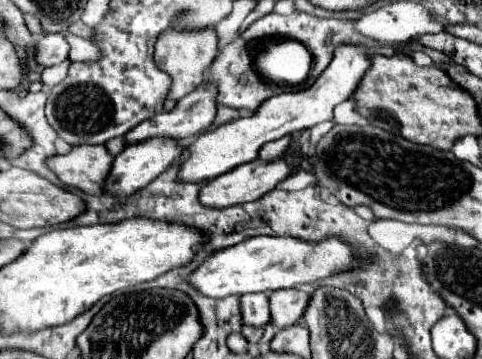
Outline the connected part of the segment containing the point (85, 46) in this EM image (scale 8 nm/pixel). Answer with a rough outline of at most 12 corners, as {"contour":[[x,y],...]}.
{"contour":[[66,34],[70,60],[86,62],[100,58],[100,50],[92,40]]}

